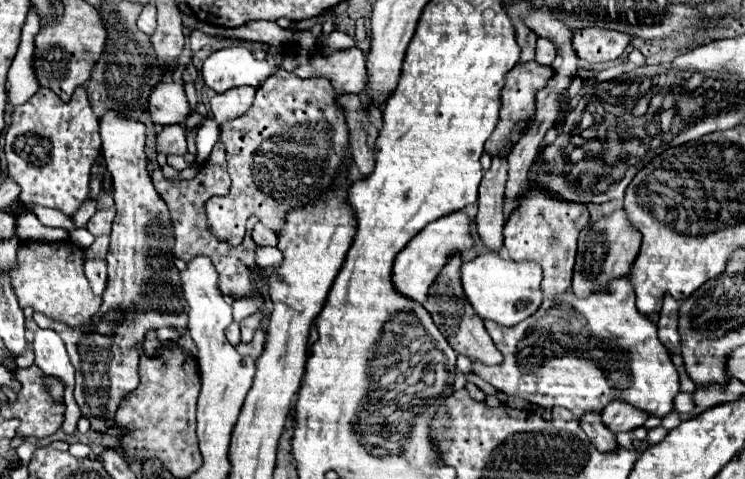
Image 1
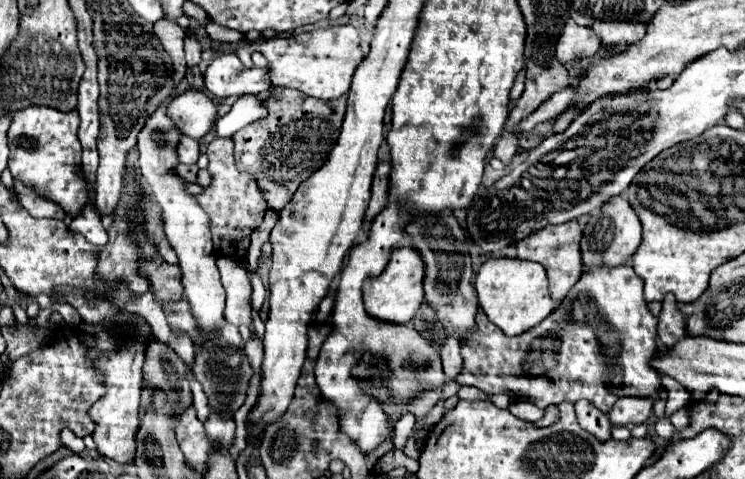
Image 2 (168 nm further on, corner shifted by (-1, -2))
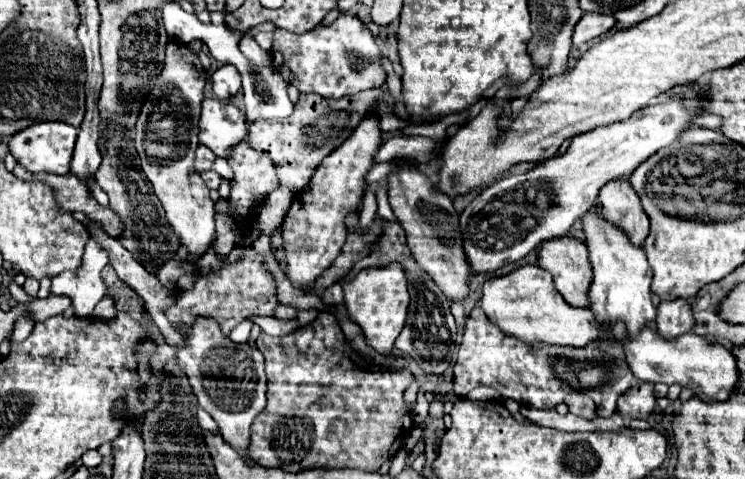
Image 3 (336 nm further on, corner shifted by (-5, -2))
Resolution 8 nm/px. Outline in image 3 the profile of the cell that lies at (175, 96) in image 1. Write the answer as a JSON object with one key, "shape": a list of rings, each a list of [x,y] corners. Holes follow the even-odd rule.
{"shape":[[[204,100],[200,114],[200,144],[208,146],[216,156],[228,158],[228,148],[242,142],[248,134],[244,114],[236,108],[224,106],[222,100]]]}

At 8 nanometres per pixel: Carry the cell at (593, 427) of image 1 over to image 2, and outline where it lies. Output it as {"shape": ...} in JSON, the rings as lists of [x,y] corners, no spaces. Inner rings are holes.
{"shape":[[[578,400],[576,404],[576,416],[578,416],[578,422],[580,422],[580,426],[586,430],[586,432],[590,432],[590,434],[594,434],[596,438],[602,438],[602,440],[606,440],[606,438],[610,438],[610,420],[606,418],[606,414],[602,414],[592,402],[588,402],[588,400]]]}

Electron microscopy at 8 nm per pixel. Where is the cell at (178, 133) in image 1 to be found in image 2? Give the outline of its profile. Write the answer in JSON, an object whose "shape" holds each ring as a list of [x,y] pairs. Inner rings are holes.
{"shape":[[[182,136],[182,142],[178,144],[178,160],[182,164],[196,164],[200,156],[200,142],[188,136]]]}

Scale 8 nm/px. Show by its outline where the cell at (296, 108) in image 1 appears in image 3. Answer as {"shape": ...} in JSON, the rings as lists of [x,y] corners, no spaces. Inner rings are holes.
{"shape":[[[372,88],[372,90],[366,90],[366,92],[358,92],[356,96],[346,96],[346,98],[340,98],[340,100],[326,100],[326,98],[318,98],[318,94],[300,94],[298,102],[294,104],[294,112],[290,118],[282,118],[280,122],[252,122],[250,128],[248,128],[248,136],[246,136],[246,142],[250,148],[254,148],[256,152],[260,154],[270,154],[272,162],[274,162],[274,168],[276,168],[276,176],[278,176],[278,182],[280,186],[286,186],[288,190],[292,192],[300,192],[308,182],[310,182],[310,176],[314,172],[314,168],[332,152],[336,150],[338,144],[342,144],[348,134],[354,130],[354,126],[362,120],[362,116],[374,108],[374,106],[380,106],[380,128],[386,132],[386,130],[400,130],[404,126],[404,122],[394,116],[392,112],[392,96],[388,94],[386,88]]]}

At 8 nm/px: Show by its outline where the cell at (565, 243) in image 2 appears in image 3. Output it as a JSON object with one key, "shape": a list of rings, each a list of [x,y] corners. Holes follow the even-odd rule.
{"shape":[[[574,236],[550,238],[550,242],[540,242],[538,246],[538,266],[548,270],[554,276],[556,290],[564,296],[570,306],[586,306],[588,304],[588,286],[592,280],[592,268],[588,262],[586,244]]]}

